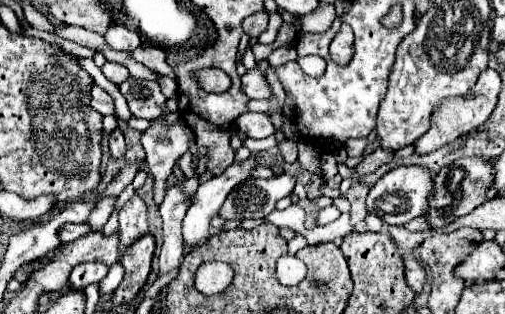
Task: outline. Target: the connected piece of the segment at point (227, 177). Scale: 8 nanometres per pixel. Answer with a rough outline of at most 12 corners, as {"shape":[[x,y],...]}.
{"shape":[[232,163],[202,183],[184,217],[184,243],[204,243],[228,193],[262,165]]}

